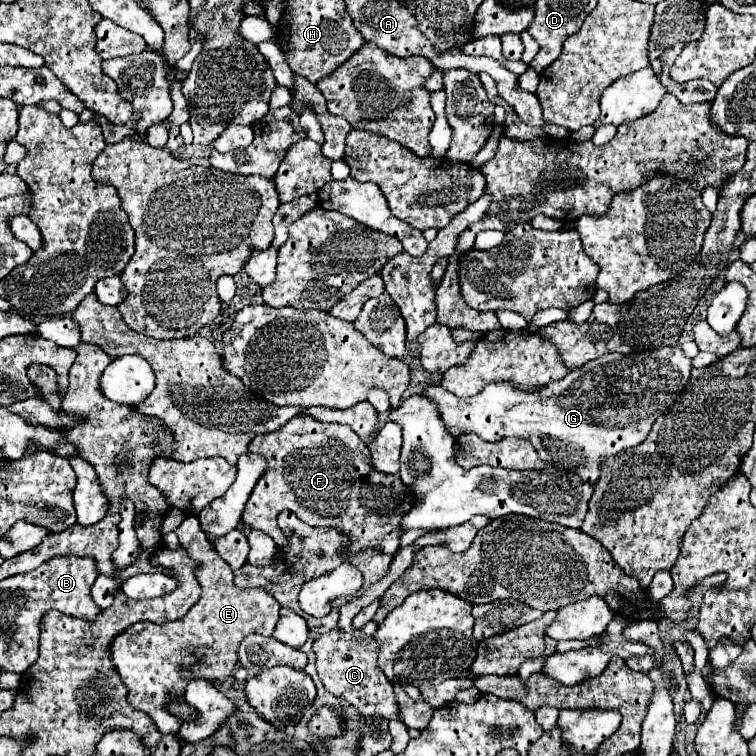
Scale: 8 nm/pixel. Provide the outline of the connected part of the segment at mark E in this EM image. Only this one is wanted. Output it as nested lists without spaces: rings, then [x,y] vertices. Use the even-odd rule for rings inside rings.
[[[188,515],[176,529],[180,547],[186,549],[188,557],[196,563],[196,579],[202,587],[200,599],[192,609],[174,623],[136,623],[126,635],[118,635],[112,641],[110,655],[116,671],[120,673],[124,685],[128,687],[128,699],[134,709],[140,709],[154,719],[160,733],[178,733],[182,721],[166,711],[166,705],[174,697],[184,697],[186,681],[182,681],[182,669],[190,669],[194,677],[204,679],[218,687],[224,683],[238,663],[238,645],[250,633],[270,637],[278,621],[280,605],[278,601],[262,591],[244,591],[234,585],[232,569],[218,553],[212,549],[206,533],[200,529],[196,515]]]

